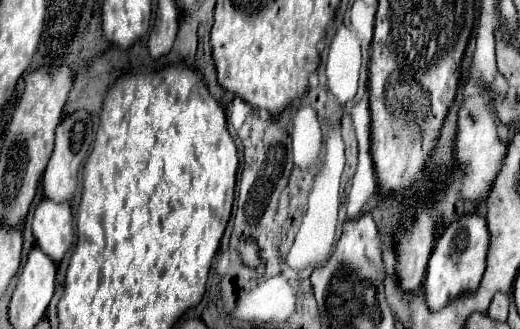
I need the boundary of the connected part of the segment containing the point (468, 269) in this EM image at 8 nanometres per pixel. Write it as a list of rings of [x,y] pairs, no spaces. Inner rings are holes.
[[[478,212],[464,214],[444,228],[430,256],[428,272],[424,280],[424,294],[430,310],[438,310],[446,302],[454,300],[454,296],[460,296],[462,290],[474,290],[478,286],[478,280],[482,278],[482,272],[486,268],[488,244],[490,244],[490,236],[488,236],[486,220]]]

